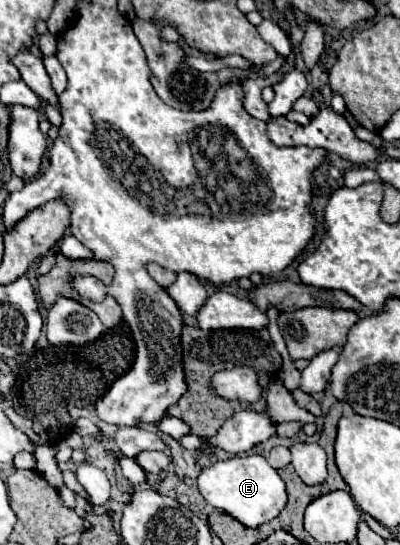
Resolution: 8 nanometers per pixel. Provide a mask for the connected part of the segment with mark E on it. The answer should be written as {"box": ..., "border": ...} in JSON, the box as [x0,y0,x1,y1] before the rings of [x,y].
{"box":[198,455,286,529],"border":[[[236,455],[228,461],[218,461],[200,473],[198,487],[212,507],[232,515],[236,521],[244,523],[244,527],[252,529],[272,521],[286,507],[284,481],[262,455]]]}

